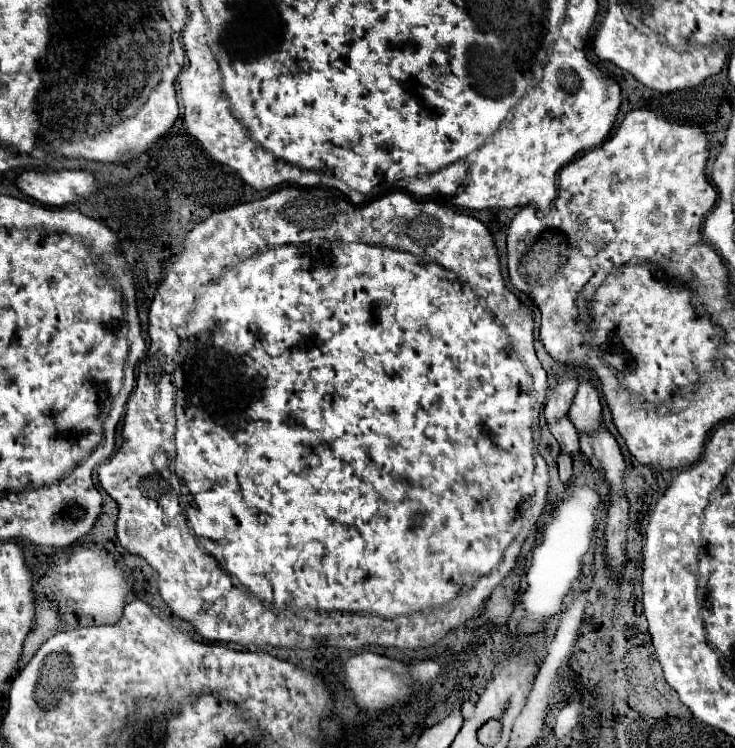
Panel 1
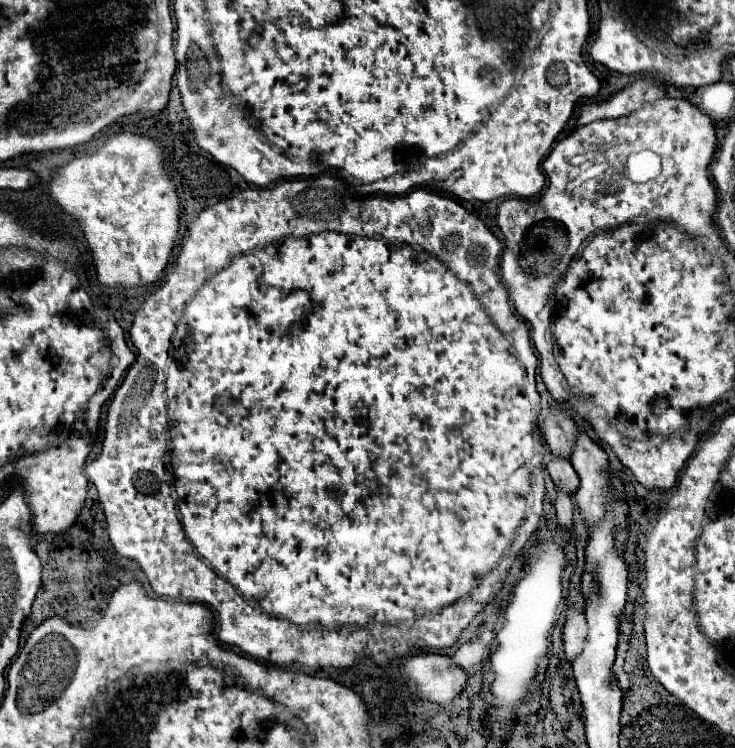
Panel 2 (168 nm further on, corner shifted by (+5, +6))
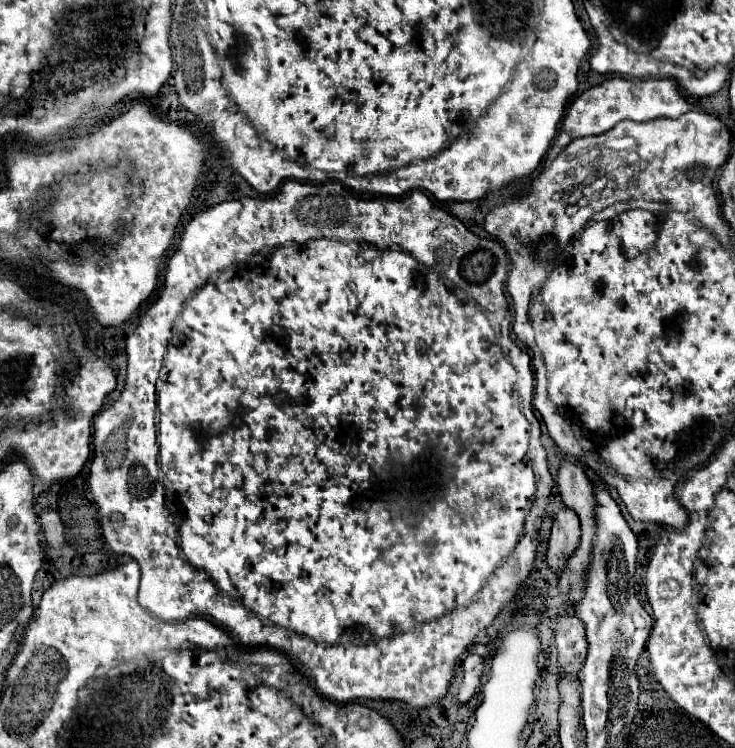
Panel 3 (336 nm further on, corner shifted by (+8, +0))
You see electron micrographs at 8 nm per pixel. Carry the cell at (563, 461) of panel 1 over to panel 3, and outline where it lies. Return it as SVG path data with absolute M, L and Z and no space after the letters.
M566 612L558 620L556 646L558 646L560 674L576 676L580 672L580 668L586 660L586 652L588 652L584 624L576 614Z

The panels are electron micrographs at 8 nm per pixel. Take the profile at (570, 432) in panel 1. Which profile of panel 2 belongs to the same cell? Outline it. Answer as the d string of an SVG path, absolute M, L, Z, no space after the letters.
M551 456L547 462L547 472L551 474L555 486L563 486L569 494L573 494L579 488L579 476L575 472L575 468L571 466L569 458L561 458L561 456Z

